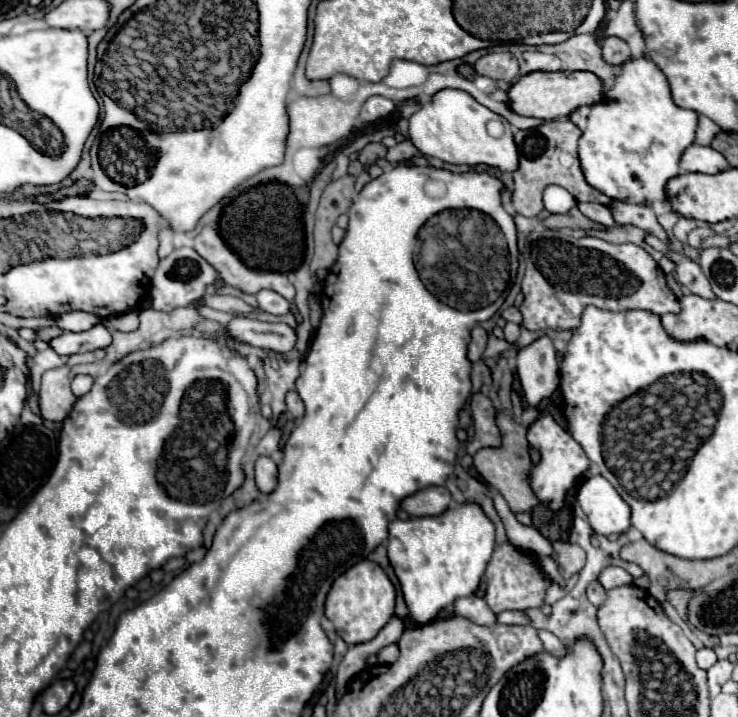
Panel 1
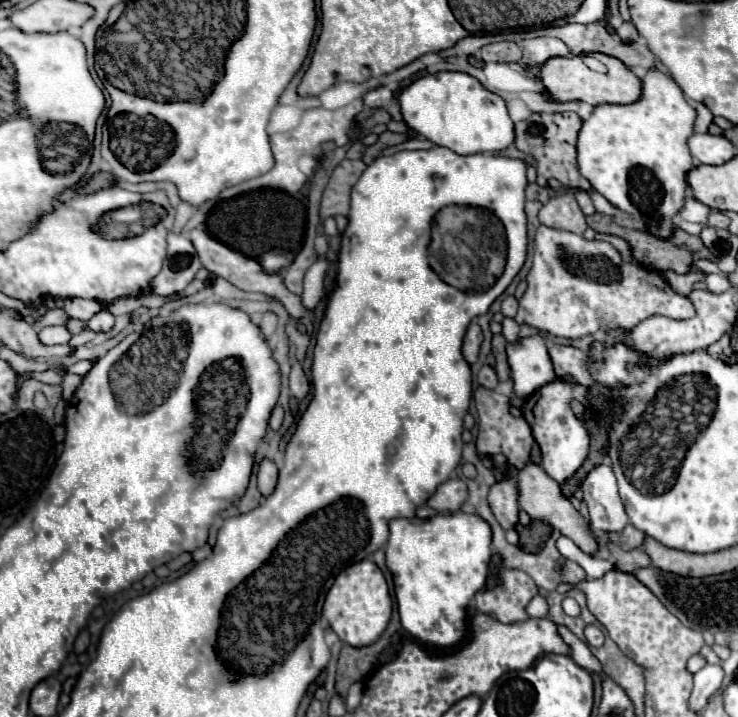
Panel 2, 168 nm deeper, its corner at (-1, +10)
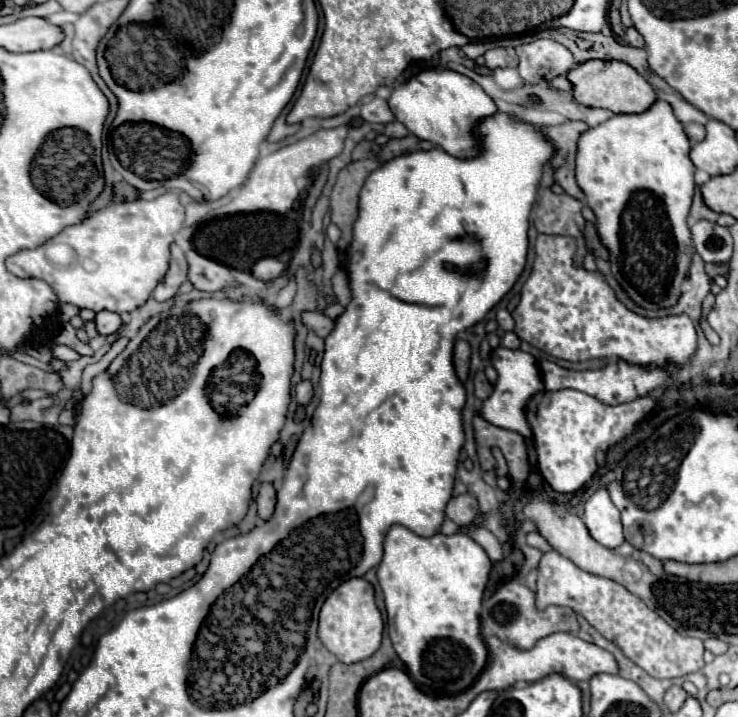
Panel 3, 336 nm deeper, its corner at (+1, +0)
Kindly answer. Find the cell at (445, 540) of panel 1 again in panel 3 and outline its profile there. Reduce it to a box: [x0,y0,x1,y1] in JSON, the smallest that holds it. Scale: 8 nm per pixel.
[377,526,491,694]

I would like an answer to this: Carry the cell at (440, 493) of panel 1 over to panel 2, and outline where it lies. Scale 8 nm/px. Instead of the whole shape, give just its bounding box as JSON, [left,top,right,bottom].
[427,478,469,512]

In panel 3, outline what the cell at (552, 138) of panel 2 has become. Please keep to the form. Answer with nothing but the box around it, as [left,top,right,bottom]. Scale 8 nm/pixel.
[541,122,587,200]

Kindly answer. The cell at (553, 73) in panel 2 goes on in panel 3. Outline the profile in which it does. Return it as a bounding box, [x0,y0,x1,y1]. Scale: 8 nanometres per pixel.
[567,60,657,114]

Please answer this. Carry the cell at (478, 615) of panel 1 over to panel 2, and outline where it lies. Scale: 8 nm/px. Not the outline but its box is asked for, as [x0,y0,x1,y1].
[473,570,537,624]

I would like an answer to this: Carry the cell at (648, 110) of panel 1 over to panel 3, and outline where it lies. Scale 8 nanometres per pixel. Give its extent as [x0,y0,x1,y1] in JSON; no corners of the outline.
[577,100,695,308]

